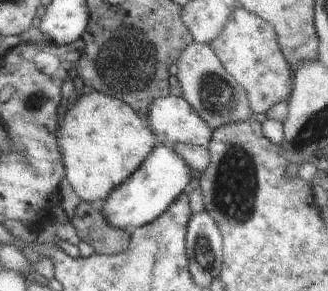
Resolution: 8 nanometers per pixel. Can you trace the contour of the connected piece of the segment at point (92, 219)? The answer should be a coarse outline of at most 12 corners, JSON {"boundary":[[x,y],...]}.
{"boundary":[[81,201],[69,222],[98,254],[129,250],[131,232]]}

